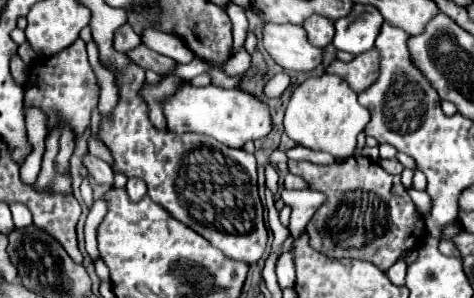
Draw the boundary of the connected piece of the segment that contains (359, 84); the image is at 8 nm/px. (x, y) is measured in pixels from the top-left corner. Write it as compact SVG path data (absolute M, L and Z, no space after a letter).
M370 49L358 57L354 57L350 63L342 63L334 59L326 69L326 73L334 73L352 85L356 93L362 93L370 85L378 81L380 75L380 53L378 49Z

